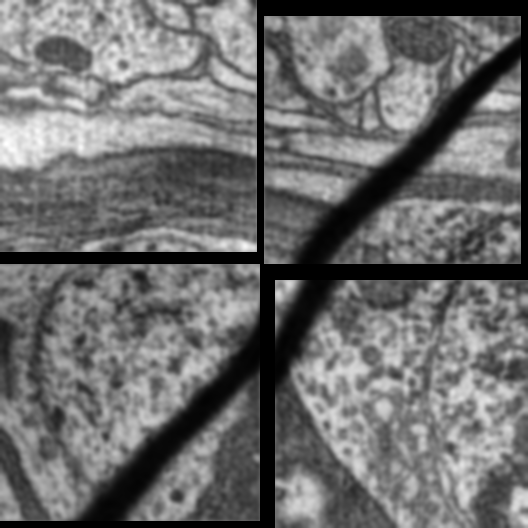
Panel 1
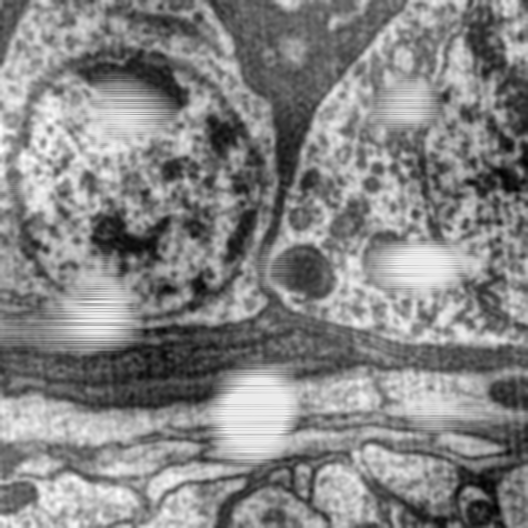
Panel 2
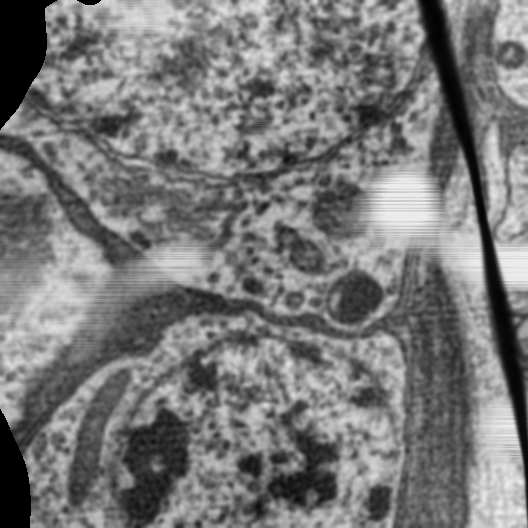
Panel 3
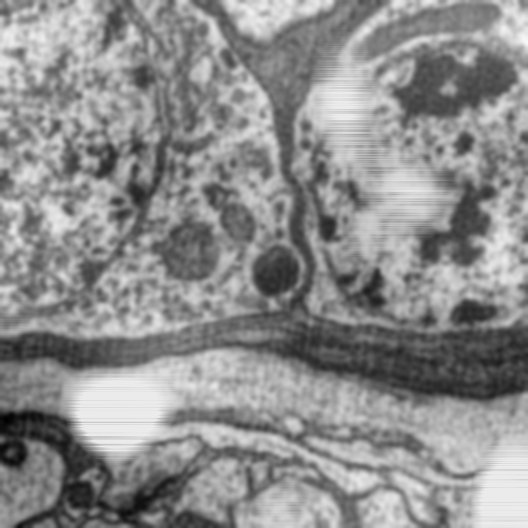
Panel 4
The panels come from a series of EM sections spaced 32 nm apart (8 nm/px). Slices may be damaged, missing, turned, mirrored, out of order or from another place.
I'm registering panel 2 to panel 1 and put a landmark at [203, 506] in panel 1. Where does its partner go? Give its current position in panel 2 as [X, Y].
[219, 12]

